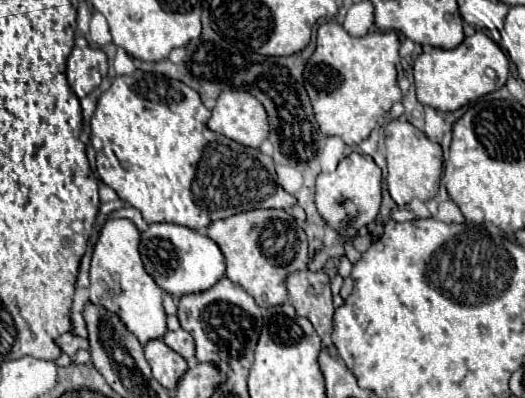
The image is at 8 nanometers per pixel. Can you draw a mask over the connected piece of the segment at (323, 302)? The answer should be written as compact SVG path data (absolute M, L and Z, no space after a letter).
M295 271L295 275L287 277L289 303L295 307L299 317L307 317L317 335L321 337L321 345L325 349L331 347L331 317L333 317L333 299L331 299L331 283L323 271Z

